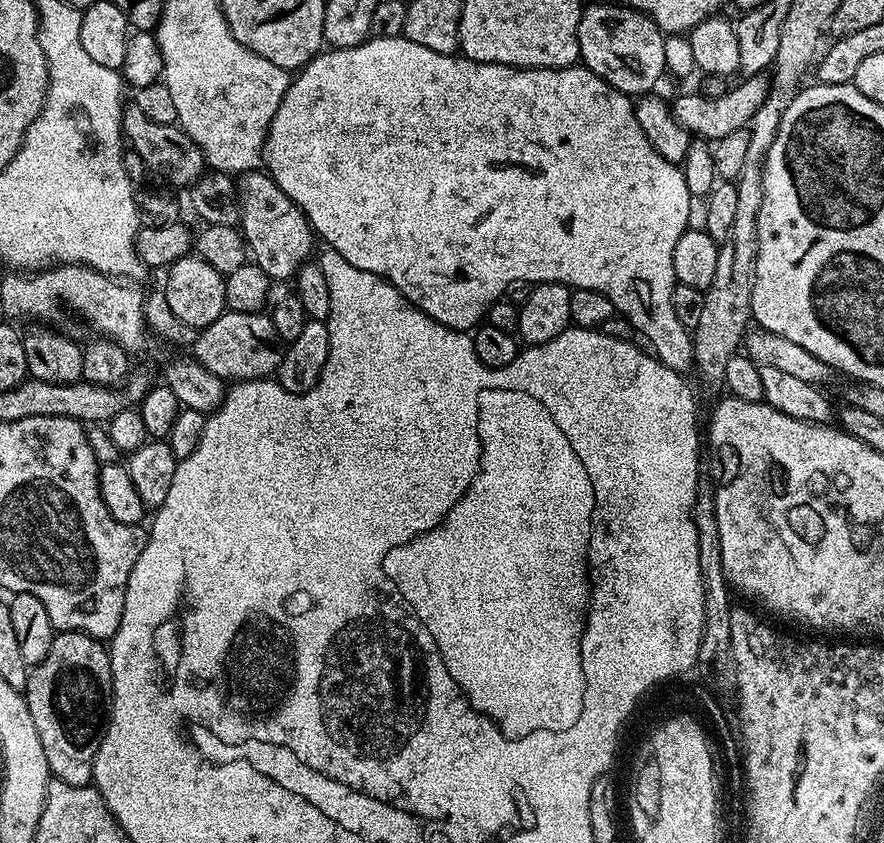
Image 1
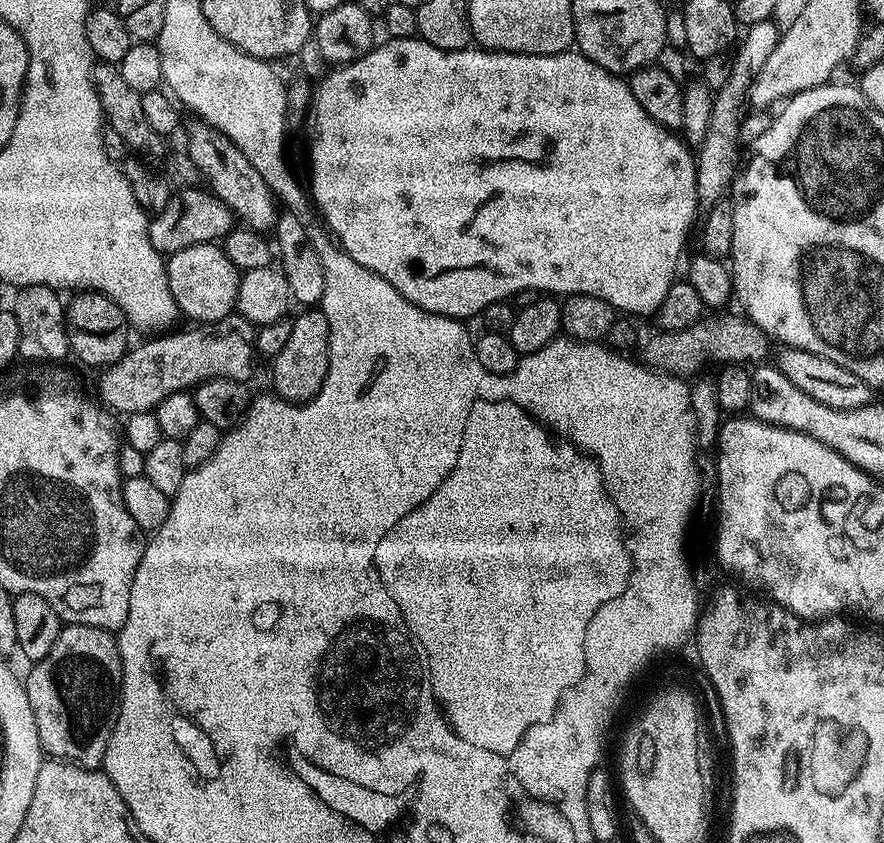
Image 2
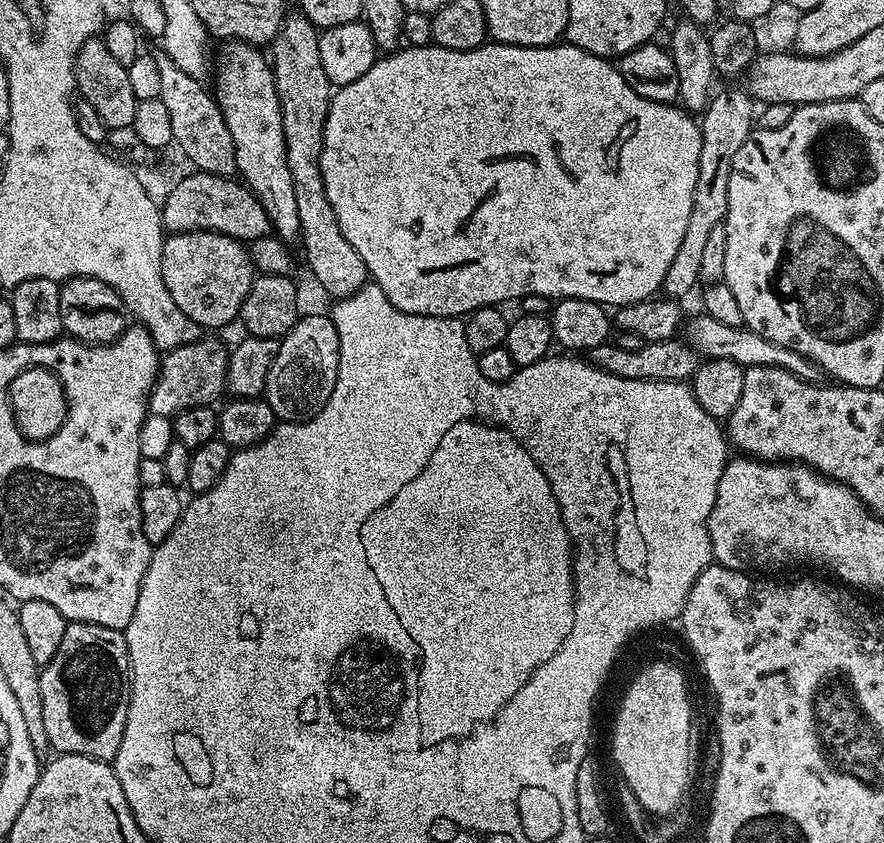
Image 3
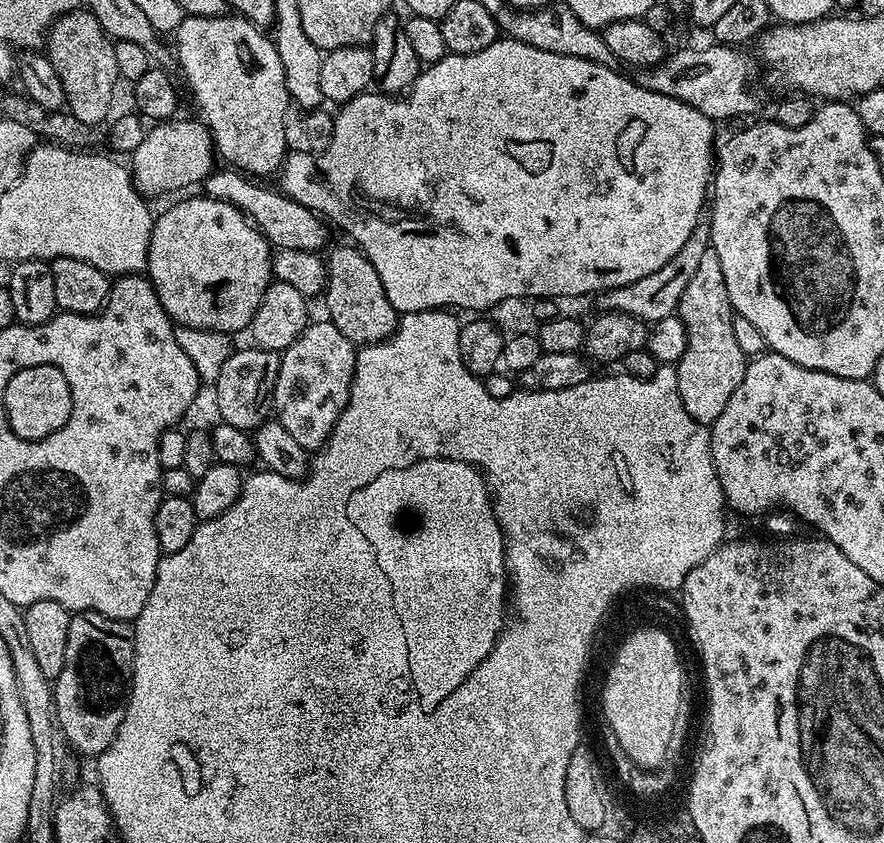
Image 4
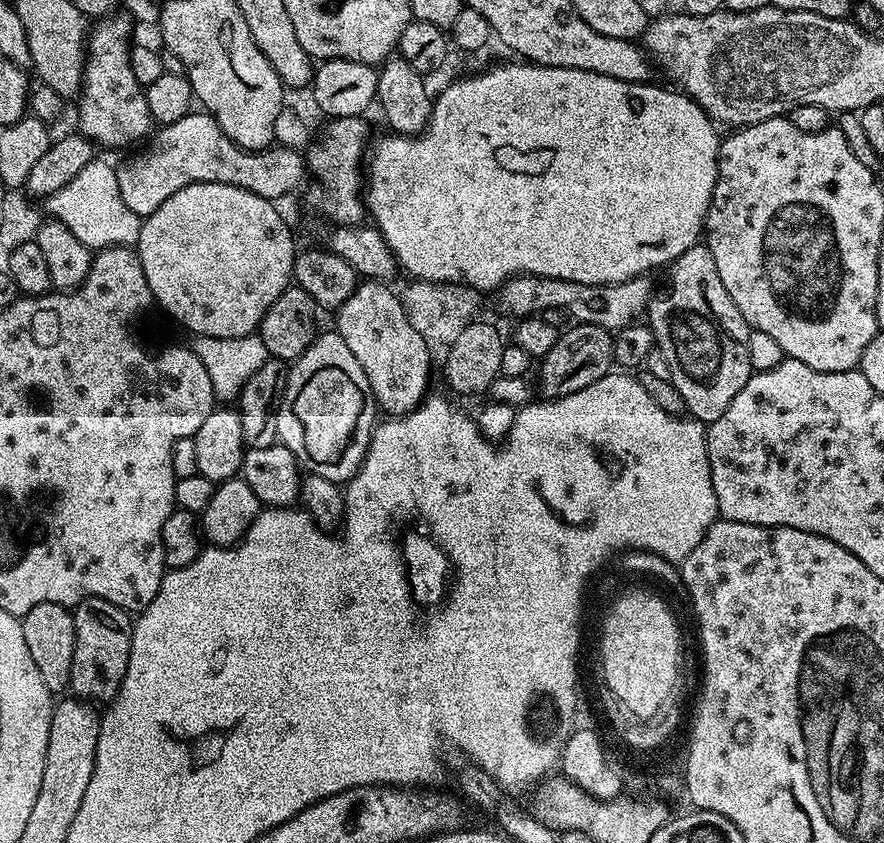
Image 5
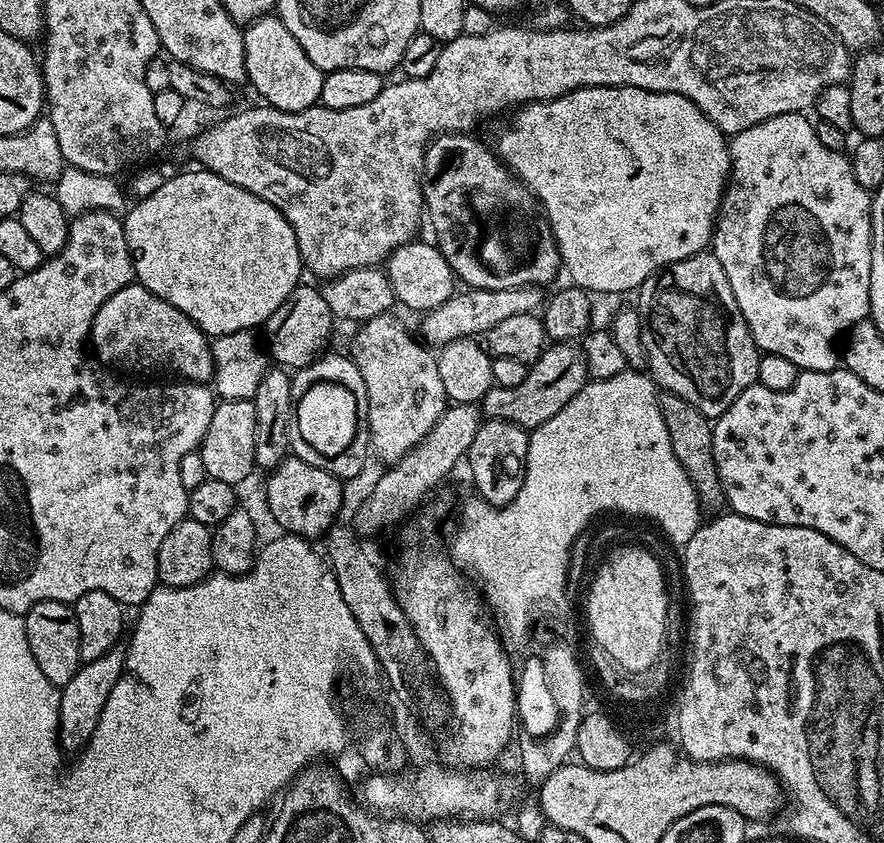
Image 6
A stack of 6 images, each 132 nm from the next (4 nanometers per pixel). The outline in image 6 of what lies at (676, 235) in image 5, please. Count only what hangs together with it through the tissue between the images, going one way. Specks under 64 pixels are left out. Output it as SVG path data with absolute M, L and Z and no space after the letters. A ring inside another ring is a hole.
M575 88L565 96L553 100L529 102L515 109L512 128L504 128L494 143L494 151L514 175L519 176L528 186L529 192L542 205L543 215L556 236L563 271L573 285L589 293L628 292L639 289L645 280L651 280L656 273L669 264L690 258L705 251L712 239L716 217L720 210L720 199L728 183L728 173L732 171L732 159L728 153L728 140L725 133L710 122L710 118L690 98L669 92L651 92L641 88Z

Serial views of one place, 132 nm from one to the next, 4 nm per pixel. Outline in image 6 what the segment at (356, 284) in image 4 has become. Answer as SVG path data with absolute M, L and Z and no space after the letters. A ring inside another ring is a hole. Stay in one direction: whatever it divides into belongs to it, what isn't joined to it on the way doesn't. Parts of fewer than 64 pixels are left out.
M387 312L378 314L378 318L370 318L355 329L356 353L354 359L362 374L362 382L366 386L368 399L368 438L370 448L384 462L395 462L407 456L413 448L422 442L442 414L450 406L446 386L442 386L442 377L438 375L436 356L419 339L412 340L410 333L404 329L402 321L396 314Z

